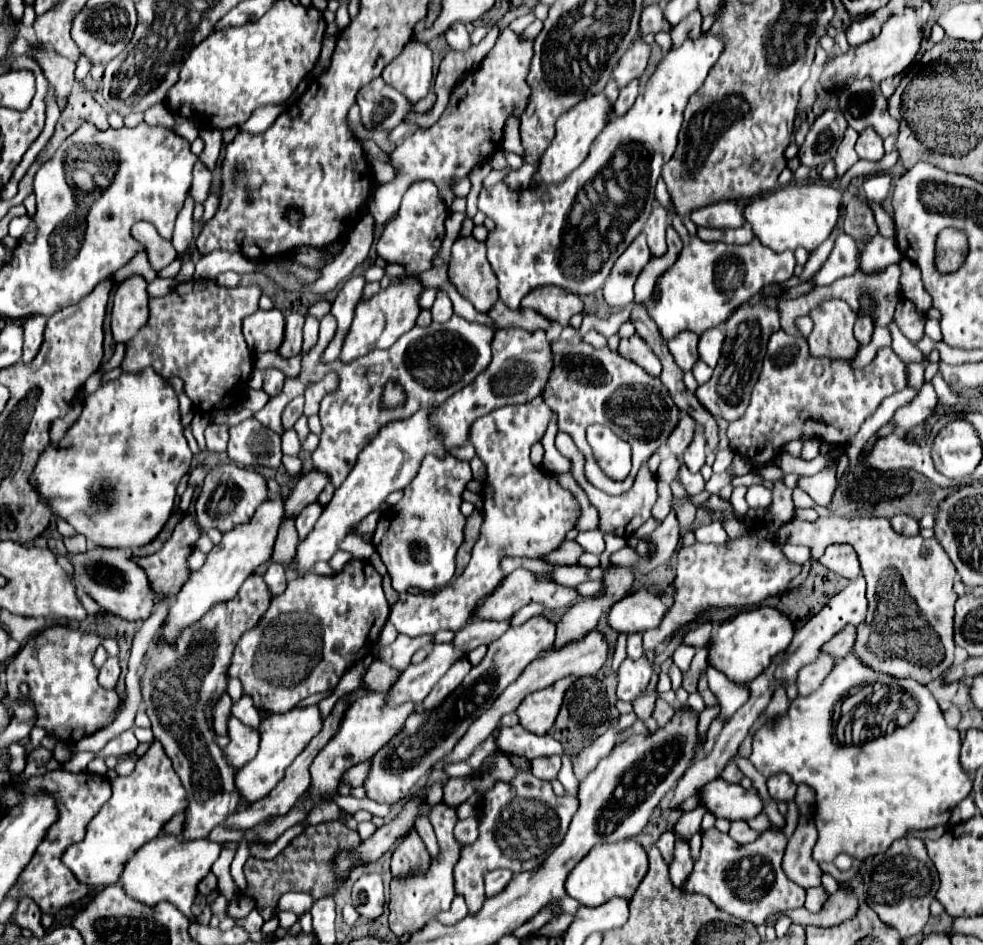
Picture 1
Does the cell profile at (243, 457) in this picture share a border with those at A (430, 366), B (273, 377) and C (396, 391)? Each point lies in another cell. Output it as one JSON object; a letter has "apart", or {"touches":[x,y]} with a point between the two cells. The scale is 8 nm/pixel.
{"A":{"touches":[266,427]},"B":"apart","C":"apart"}

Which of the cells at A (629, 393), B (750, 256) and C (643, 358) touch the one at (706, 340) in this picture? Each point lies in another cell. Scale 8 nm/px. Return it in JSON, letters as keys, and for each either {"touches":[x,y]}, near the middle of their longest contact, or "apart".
{"A":"apart","B":{"touches":[710,329]},"C":"apart"}

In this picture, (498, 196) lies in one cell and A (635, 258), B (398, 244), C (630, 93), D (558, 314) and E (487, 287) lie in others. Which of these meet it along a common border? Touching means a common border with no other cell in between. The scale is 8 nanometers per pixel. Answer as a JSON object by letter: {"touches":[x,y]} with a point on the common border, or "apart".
{"A":{"touches":[616,259]},"B":"apart","C":{"touches":[631,106]},"D":{"touches":[553,285]},"E":{"touches":[492,268]}}

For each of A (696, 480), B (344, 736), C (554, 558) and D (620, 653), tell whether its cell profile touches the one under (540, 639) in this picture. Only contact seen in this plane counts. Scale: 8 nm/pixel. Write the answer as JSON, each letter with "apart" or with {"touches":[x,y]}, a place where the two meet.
{"A":"apart","B":{"touches":[392,735]},"C":"apart","D":"apart"}

